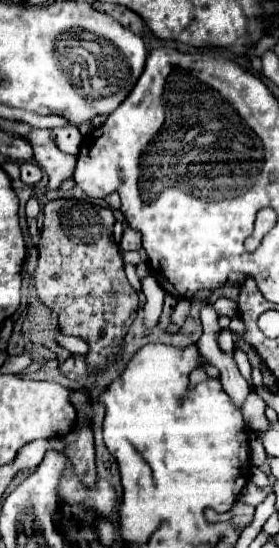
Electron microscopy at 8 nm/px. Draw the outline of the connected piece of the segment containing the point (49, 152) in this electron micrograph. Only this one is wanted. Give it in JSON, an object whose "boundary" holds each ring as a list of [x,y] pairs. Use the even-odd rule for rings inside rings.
{"boundary":[[[34,129],[28,135],[28,141],[34,147],[34,159],[40,165],[42,171],[48,173],[50,183],[48,189],[58,189],[60,183],[68,177],[74,175],[74,167],[76,167],[76,157],[62,153],[56,143],[50,137],[50,131],[44,129]]]}

